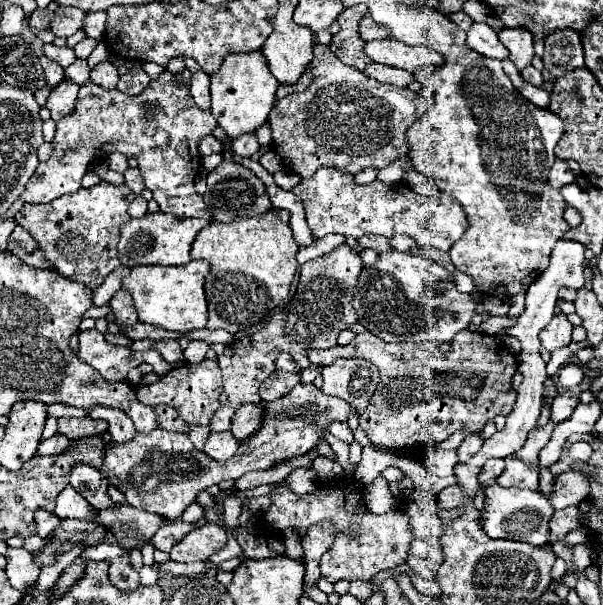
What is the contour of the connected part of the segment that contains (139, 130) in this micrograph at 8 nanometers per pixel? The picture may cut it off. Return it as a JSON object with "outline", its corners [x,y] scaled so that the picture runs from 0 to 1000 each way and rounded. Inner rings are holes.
{"outline":[[[274,116],[257,132],[250,132],[244,139],[244,145],[227,159],[211,159],[211,155],[197,152],[194,145],[184,145],[184,149],[164,145],[151,132],[134,139],[128,169],[124,169],[124,182],[95,202],[91,231],[85,238],[88,241],[85,261],[61,274],[58,288],[48,294],[48,301],[35,321],[35,331],[48,334],[48,337],[78,337],[104,321],[121,321],[134,311],[134,294],[148,281],[148,271],[167,268],[184,251],[201,251],[211,261],[224,261],[231,268],[231,281],[240,294],[240,311],[247,311],[254,317],[254,331],[264,337],[267,350],[290,354],[300,360],[347,360],[337,327],[323,317],[323,294],[333,278],[333,258],[330,258],[327,245],[340,225],[353,221],[353,215],[360,212],[360,198],[353,195],[353,188],[347,182],[333,182],[323,172],[320,159],[313,155],[313,142],[307,136],[290,136],[294,126],[297,122]],[[240,172],[260,175],[257,195],[237,195]]]}

